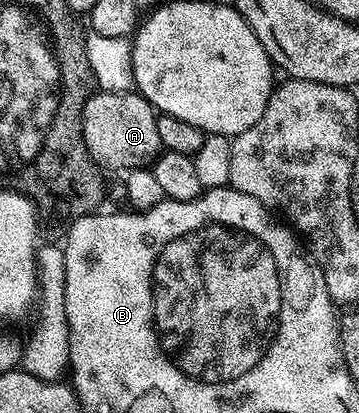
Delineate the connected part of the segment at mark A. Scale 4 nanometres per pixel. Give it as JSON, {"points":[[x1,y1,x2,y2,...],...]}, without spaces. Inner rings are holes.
{"points":[[96,91,85,103,83,108,83,138,87,144,89,155,100,167,111,164,115,169,130,171,150,166,161,152,159,136,157,135,157,110,149,104,142,93,128,91,125,93,104,93]]}

